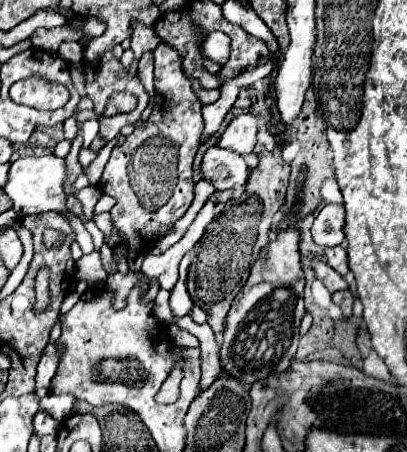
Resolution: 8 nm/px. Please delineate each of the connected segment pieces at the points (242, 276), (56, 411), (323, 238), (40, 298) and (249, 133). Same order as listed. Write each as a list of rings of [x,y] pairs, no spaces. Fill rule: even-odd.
[[[277,133],[275,137],[275,149],[263,149],[259,153],[259,165],[249,173],[249,181],[245,185],[249,189],[245,191],[245,199],[233,197],[229,205],[213,217],[203,237],[195,245],[195,259],[189,267],[191,295],[209,313],[209,325],[215,337],[221,336],[225,329],[225,315],[229,313],[231,299],[241,291],[253,263],[261,257],[261,251],[267,247],[273,215],[281,209],[285,199],[285,189],[289,181],[289,163],[285,163],[281,157],[285,137],[283,133]]]
[[[45,395],[41,401],[39,401],[39,409],[53,415],[53,419],[57,421],[63,421],[69,417],[69,409],[73,407],[73,397],[71,395]]]
[[[329,203],[325,205],[319,215],[315,217],[315,223],[311,227],[313,241],[321,247],[333,247],[341,245],[345,235],[343,235],[343,225],[345,225],[345,211],[341,203]]]
[[[41,267],[41,271],[37,271],[35,295],[37,295],[37,303],[33,311],[39,315],[49,307],[49,267]]]
[[[243,113],[243,115],[237,115],[231,119],[227,129],[219,135],[217,145],[245,155],[245,153],[253,151],[253,147],[257,143],[255,135],[257,135],[257,123],[255,123],[253,115]]]

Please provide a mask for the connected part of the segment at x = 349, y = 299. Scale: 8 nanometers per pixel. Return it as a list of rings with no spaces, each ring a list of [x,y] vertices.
[[[347,289],[347,291],[335,291],[335,293],[333,293],[333,301],[343,309],[343,315],[345,315],[345,317],[351,317],[355,297],[353,297],[353,293],[351,293],[349,289]]]

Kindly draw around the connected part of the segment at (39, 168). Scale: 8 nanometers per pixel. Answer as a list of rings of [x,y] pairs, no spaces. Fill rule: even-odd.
[[[47,153],[43,157],[33,157],[33,159],[17,159],[11,163],[9,167],[9,183],[5,183],[3,191],[11,197],[13,201],[13,209],[25,217],[25,215],[39,215],[45,211],[59,211],[69,223],[73,223],[73,233],[75,239],[81,247],[83,253],[91,253],[93,251],[93,239],[89,235],[89,231],[85,229],[83,221],[79,215],[71,213],[65,205],[65,193],[63,193],[63,181],[65,181],[65,161],[55,157],[53,153]]]

